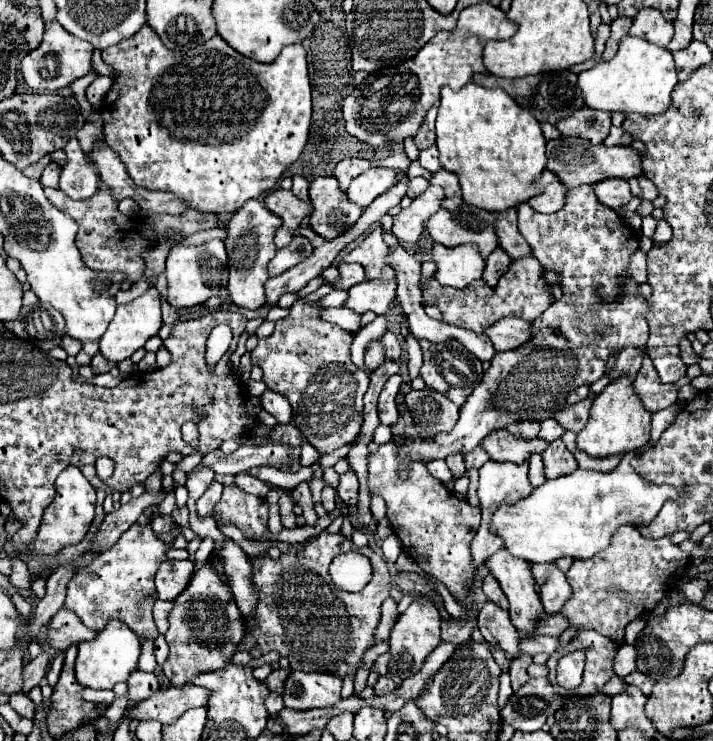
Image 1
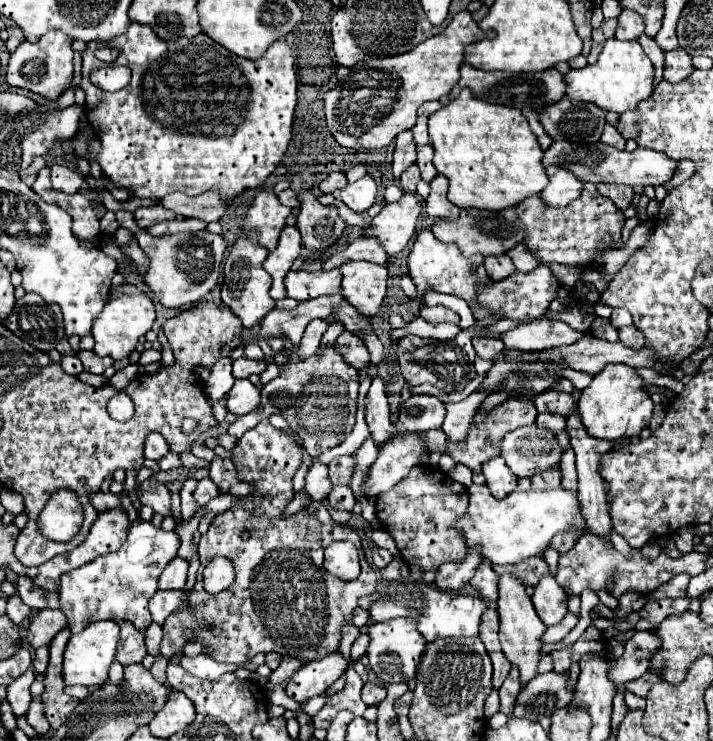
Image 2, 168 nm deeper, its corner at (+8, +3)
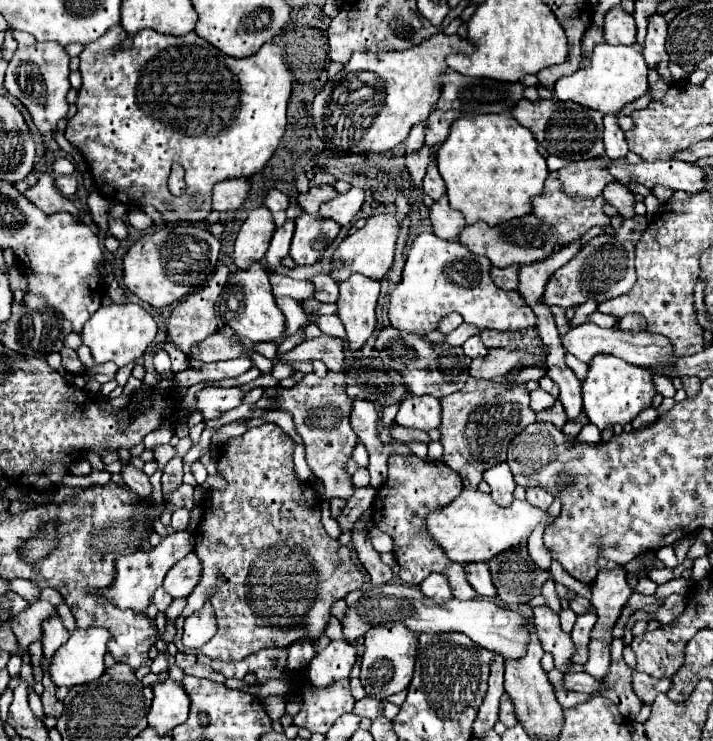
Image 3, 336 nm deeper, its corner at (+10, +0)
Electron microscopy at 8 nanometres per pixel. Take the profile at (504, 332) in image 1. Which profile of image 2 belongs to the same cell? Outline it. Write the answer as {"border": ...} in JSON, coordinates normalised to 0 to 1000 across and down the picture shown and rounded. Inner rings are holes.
{"border":[[[752,430],[743,436],[732,436],[724,444],[704,452],[710,471],[727,474],[763,474],[785,466],[802,466],[805,460],[816,457],[822,449],[813,449],[797,441],[788,433],[769,433]]]}

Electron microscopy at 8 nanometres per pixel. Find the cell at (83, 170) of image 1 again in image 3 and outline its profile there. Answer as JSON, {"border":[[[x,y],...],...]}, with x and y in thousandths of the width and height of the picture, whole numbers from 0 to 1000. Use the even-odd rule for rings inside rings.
{"border":[[[81,238],[81,240],[79,240],[79,254],[81,254],[90,265],[101,265],[101,262],[107,259],[107,251],[109,251],[109,246],[107,246],[104,238]]]}

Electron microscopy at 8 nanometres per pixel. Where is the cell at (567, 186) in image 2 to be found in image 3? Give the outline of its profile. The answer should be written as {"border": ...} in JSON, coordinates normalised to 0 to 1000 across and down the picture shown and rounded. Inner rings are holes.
{"border":[[[853,213],[844,216],[825,216],[825,219],[811,219],[802,224],[794,224],[783,229],[783,246],[788,248],[788,256],[799,267],[836,267],[844,262],[847,251],[861,246],[853,227]]]}

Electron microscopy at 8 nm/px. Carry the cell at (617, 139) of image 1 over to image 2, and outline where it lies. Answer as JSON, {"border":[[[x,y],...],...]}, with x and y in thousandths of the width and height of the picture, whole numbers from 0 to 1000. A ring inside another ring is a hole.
{"border":[[[850,169],[850,174],[847,174],[847,179],[844,179],[844,193],[850,193],[850,196],[858,196],[858,198],[864,198],[864,201],[875,201],[875,196],[878,196],[878,188],[867,179],[867,174],[861,171],[861,169]]]}

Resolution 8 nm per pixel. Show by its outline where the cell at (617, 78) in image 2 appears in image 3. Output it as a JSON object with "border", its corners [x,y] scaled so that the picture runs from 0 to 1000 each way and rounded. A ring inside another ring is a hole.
{"border":[[[844,57],[830,70],[830,86],[813,92],[799,103],[791,103],[777,116],[780,132],[794,138],[808,138],[813,143],[839,148],[844,154],[867,154],[878,140],[909,124],[909,89],[903,76],[889,62],[858,62]]]}

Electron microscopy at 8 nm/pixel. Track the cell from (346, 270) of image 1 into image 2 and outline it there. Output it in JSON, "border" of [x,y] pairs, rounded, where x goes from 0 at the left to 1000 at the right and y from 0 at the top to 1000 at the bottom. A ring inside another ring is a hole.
{"border":[[[474,363],[466,366],[407,366],[398,377],[404,401],[415,406],[443,404],[463,395],[477,395],[480,371]]]}

